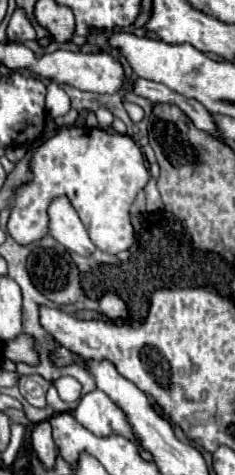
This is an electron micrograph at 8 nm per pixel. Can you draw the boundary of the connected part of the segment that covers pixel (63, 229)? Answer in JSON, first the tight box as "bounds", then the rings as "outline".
{"bounds":[48,197,96,257],"outline":[[[66,197],[52,199],[52,203],[48,207],[48,217],[50,217],[48,233],[58,243],[62,243],[66,249],[70,249],[78,255],[84,255],[84,257],[96,249],[88,237],[86,227],[82,225],[76,209],[72,207],[72,203]]]}

